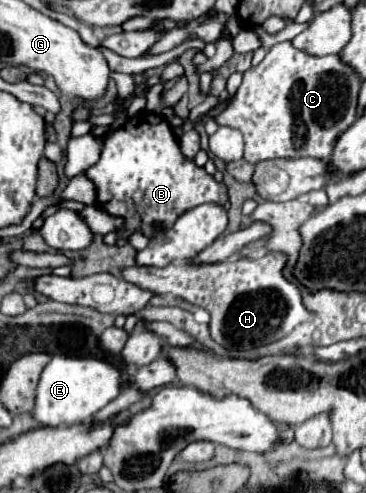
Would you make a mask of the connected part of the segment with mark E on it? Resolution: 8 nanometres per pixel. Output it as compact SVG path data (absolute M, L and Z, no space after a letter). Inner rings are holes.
M55 354L51 356L51 360L47 362L39 376L35 388L33 418L41 426L69 426L87 422L93 418L97 410L101 410L105 404L119 396L121 386L123 386L121 372L105 360Z

